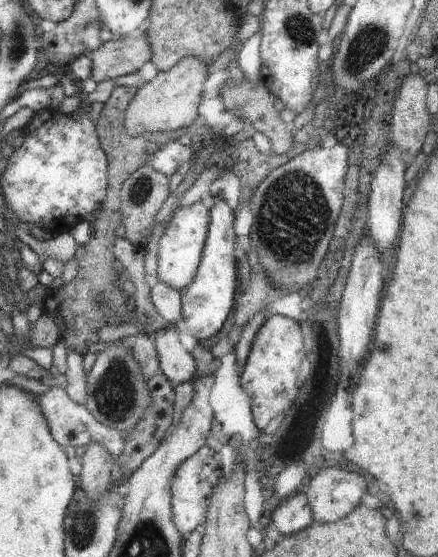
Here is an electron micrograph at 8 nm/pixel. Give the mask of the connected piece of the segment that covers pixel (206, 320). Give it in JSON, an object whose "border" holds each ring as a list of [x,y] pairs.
{"border":[[[220,196],[213,197],[214,206],[210,209],[208,234],[202,251],[202,259],[196,276],[188,287],[181,290],[182,317],[188,331],[196,340],[209,339],[216,335],[230,315],[234,305],[236,288],[240,287],[238,276],[238,260],[234,256],[235,244],[235,213],[224,203]]]}

